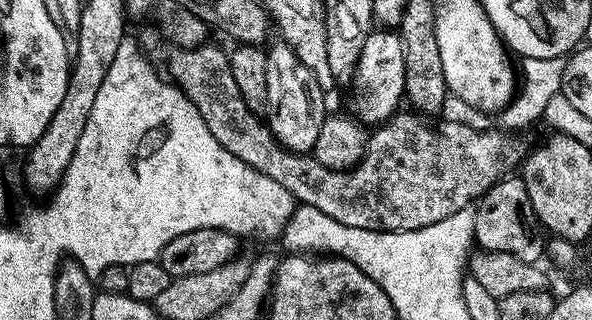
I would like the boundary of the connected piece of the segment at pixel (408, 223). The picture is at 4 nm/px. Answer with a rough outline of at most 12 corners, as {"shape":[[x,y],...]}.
{"shape":[[212,42],[167,76],[219,146],[343,226],[451,218],[512,173],[497,132],[401,110],[355,167],[287,150]]}

